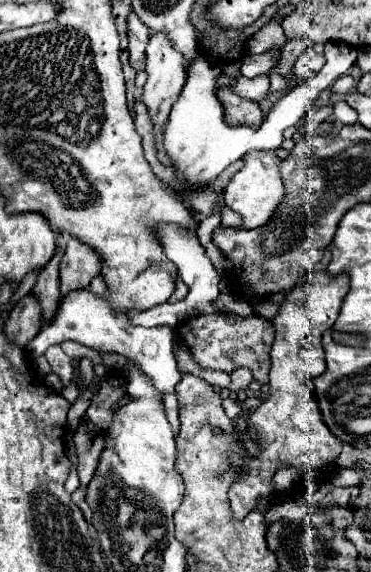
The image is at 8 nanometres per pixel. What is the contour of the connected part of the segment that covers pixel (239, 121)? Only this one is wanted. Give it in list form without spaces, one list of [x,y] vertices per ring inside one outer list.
[[[222,86],[218,98],[222,98],[222,106],[226,110],[226,124],[228,126],[252,126],[258,128],[264,120],[262,110],[256,102],[238,96],[232,86]]]

